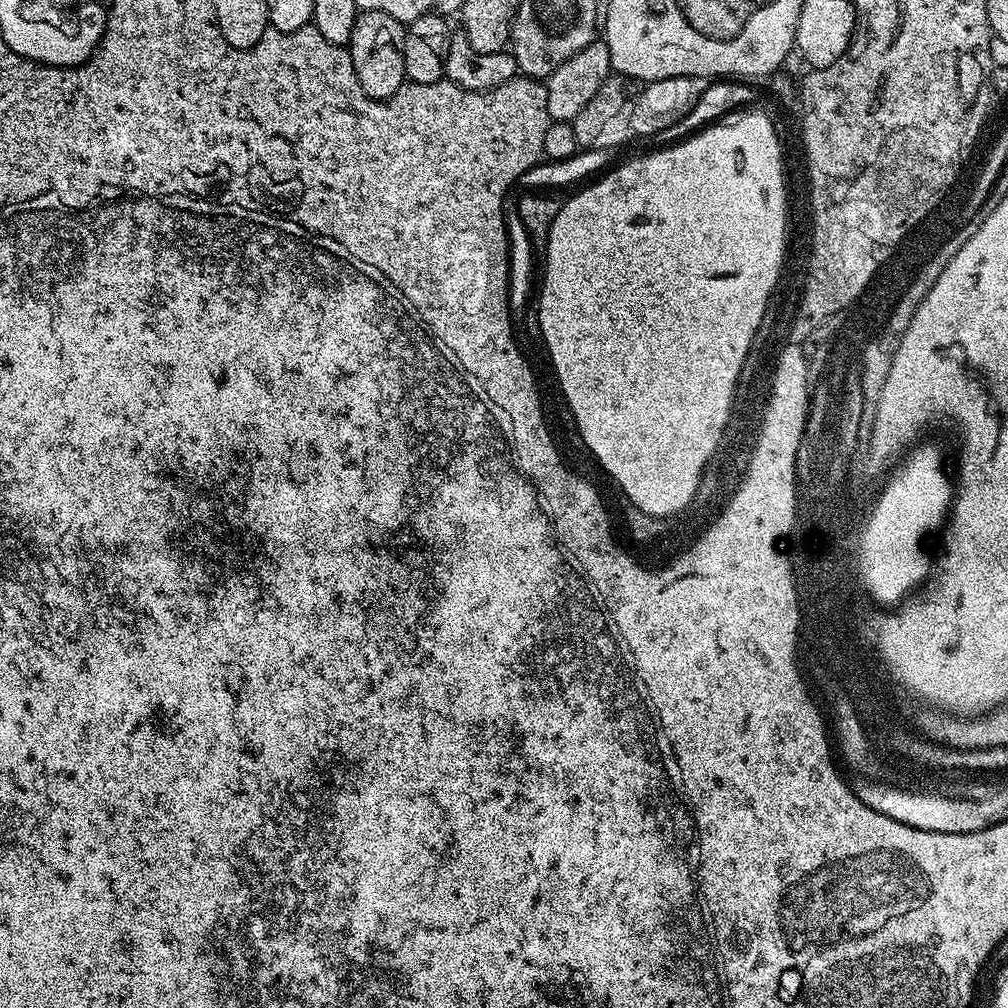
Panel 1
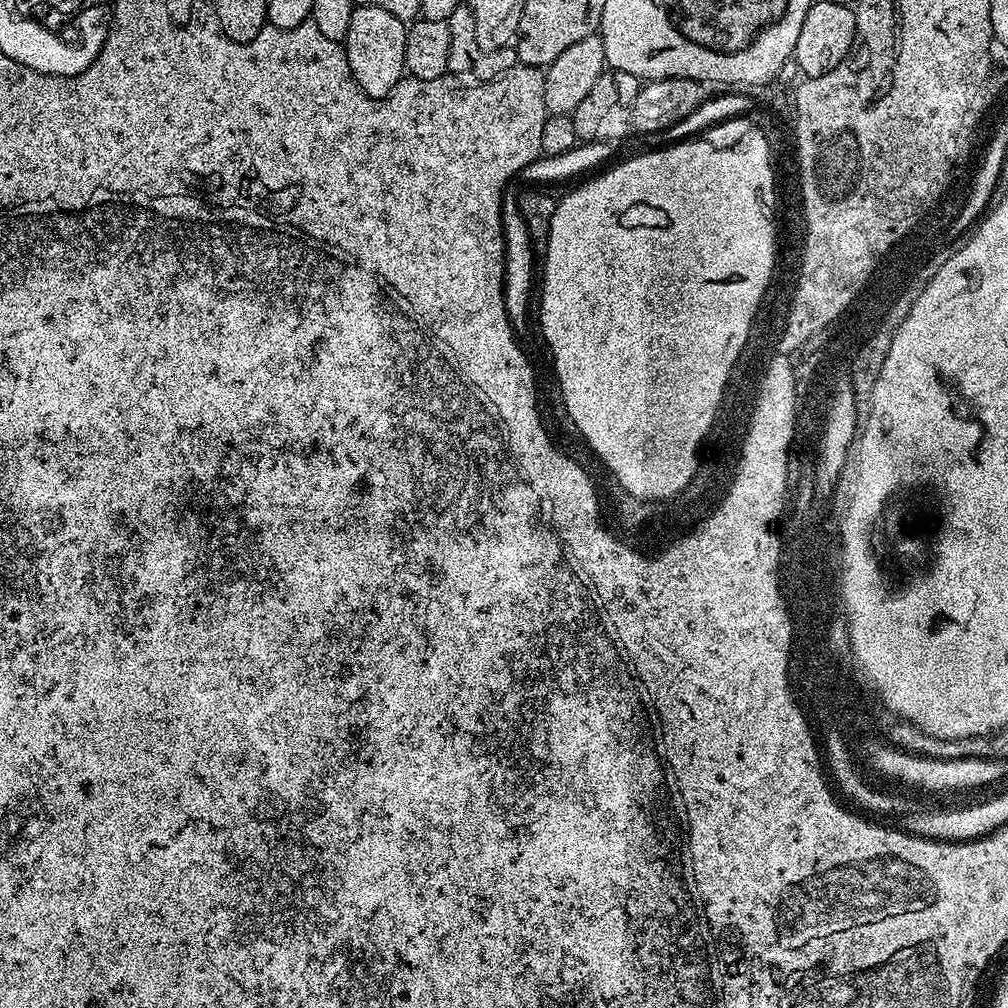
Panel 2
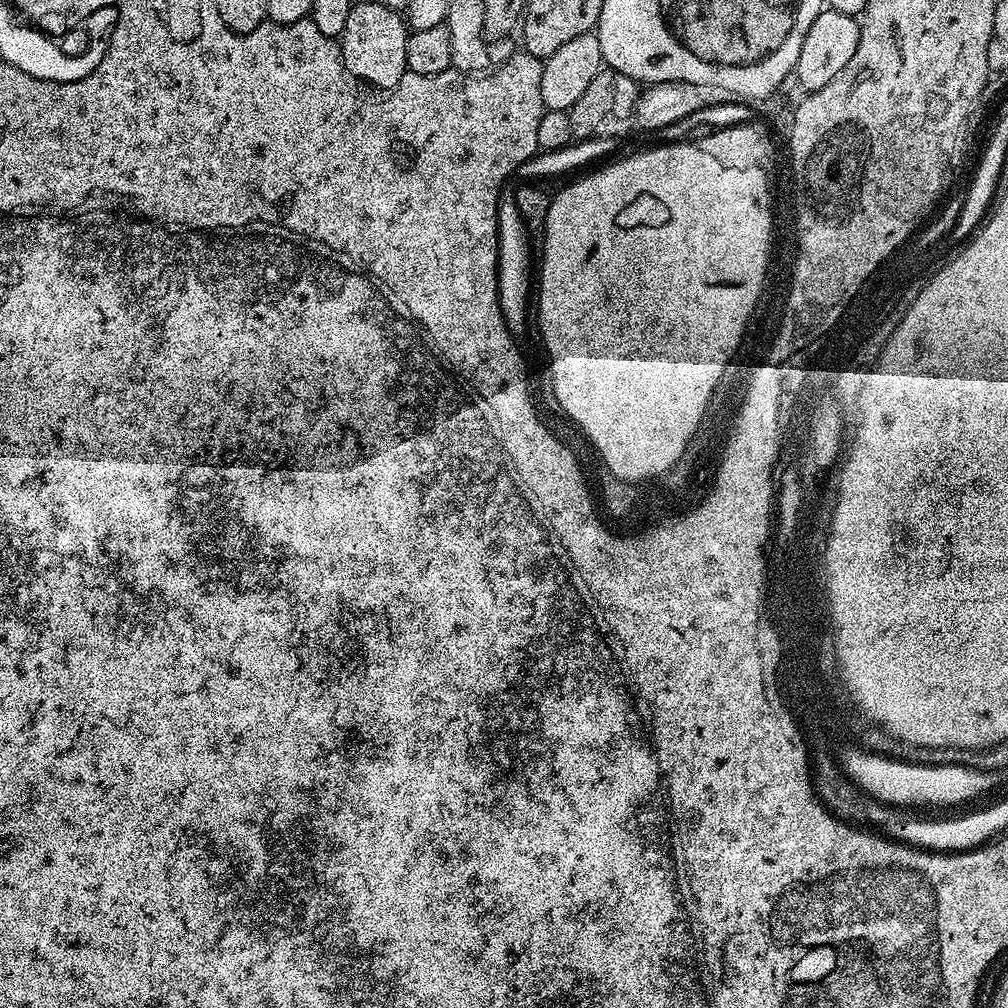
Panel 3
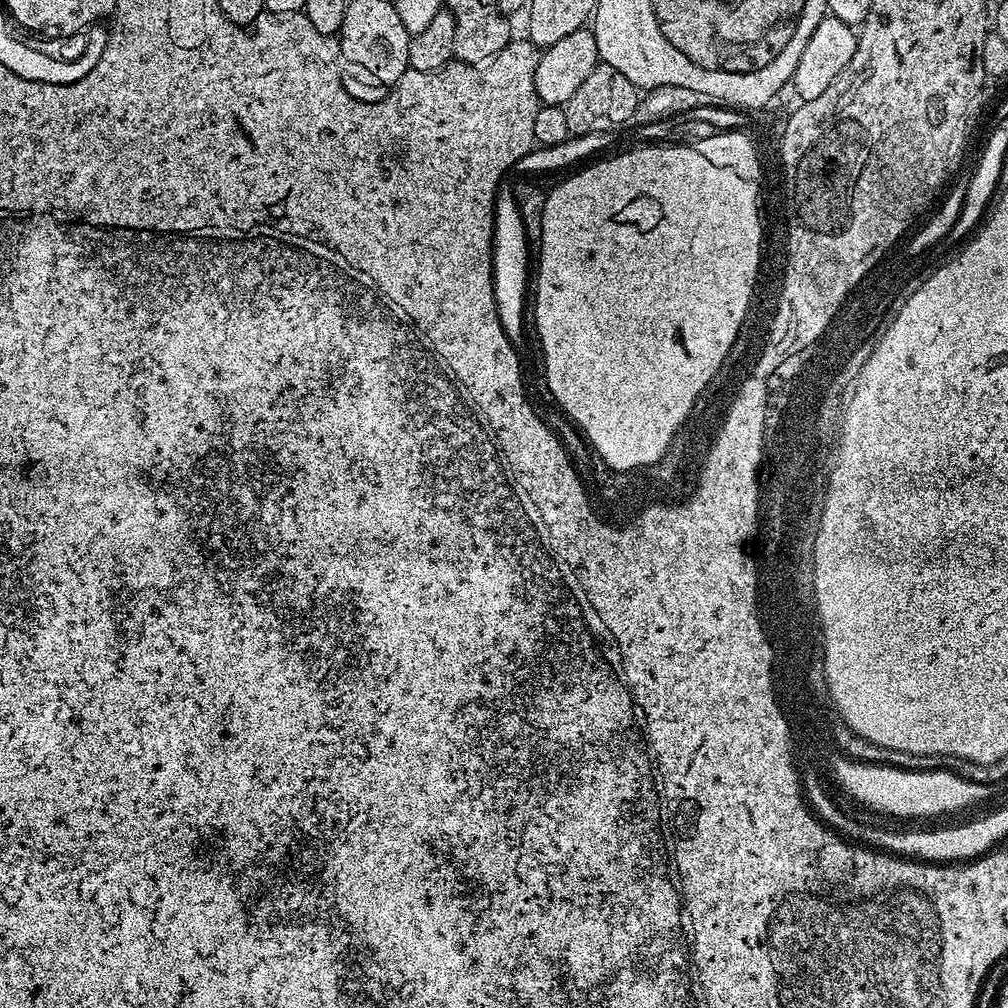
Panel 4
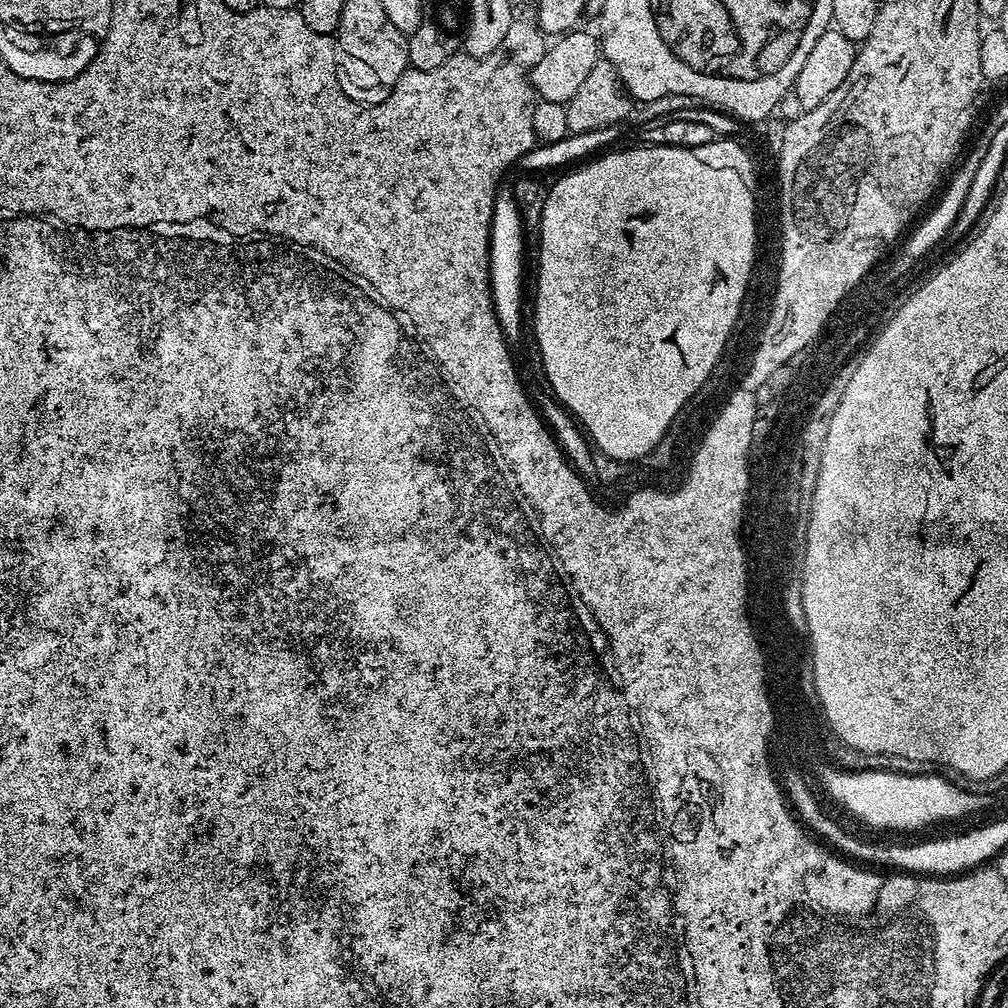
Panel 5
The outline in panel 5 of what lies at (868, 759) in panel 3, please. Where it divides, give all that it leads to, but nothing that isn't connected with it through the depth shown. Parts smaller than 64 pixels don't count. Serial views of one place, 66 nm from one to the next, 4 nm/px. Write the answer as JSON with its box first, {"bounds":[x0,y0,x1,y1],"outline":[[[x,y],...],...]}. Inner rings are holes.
{"bounds":[820,766,984,832],"outline":[[[839,766],[828,768],[821,774],[820,780],[823,791],[831,799],[835,800],[847,815],[860,821],[861,825],[872,830],[887,830],[892,832],[904,832],[914,828],[924,828],[927,824],[936,824],[939,820],[960,820],[971,812],[976,812],[983,806],[984,800],[976,792],[967,792],[956,784],[951,784],[951,779],[942,776],[903,776],[902,774],[890,774],[889,772],[845,772]]]}

